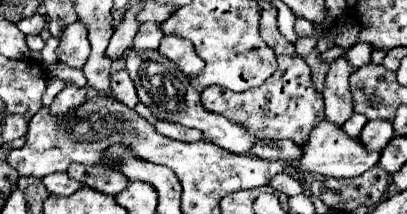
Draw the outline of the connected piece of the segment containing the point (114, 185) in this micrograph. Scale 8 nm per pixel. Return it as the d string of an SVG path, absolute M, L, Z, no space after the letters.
M71 164L67 174L73 180L83 182L85 186L109 196L117 196L117 192L123 192L129 182L121 172L105 164Z

